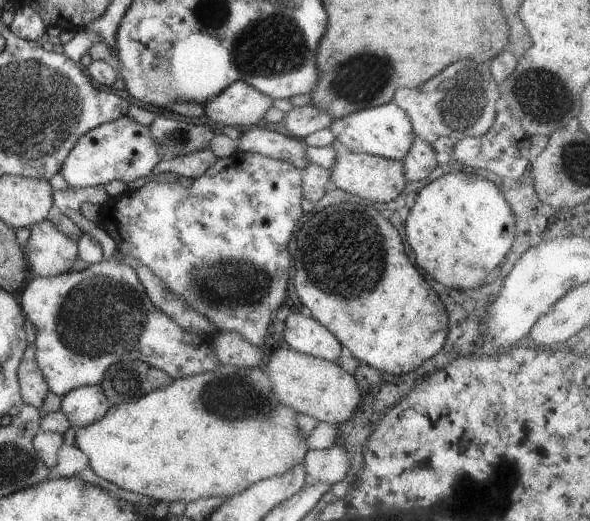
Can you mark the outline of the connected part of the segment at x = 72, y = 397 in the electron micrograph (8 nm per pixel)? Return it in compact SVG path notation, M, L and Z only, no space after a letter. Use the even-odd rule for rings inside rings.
M88 385L69 390L63 396L61 411L67 416L70 426L77 430L104 418L111 406L101 386Z

